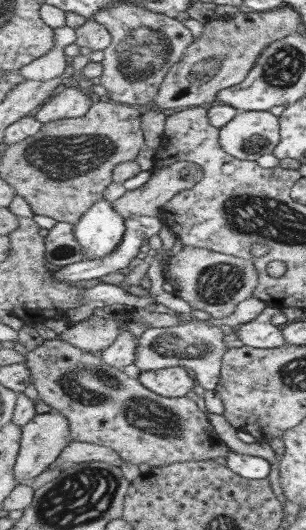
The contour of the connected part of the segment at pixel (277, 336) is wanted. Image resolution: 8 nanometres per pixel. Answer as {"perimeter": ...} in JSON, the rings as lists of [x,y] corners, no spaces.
{"perimeter":[[[269,305],[257,319],[236,328],[238,338],[244,345],[258,349],[276,349],[276,347],[288,344],[283,336],[282,327],[271,323],[271,319],[279,313],[281,313],[281,307]]]}

